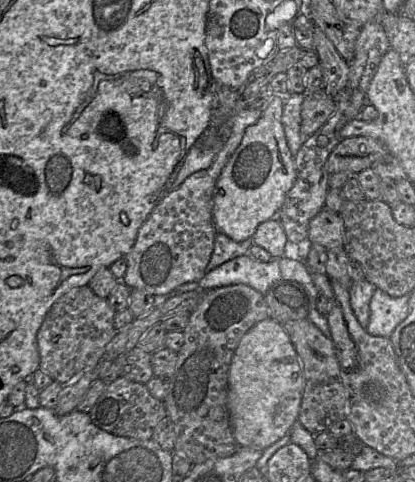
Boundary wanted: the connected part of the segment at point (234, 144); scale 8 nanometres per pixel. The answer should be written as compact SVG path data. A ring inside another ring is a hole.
M244 109L238 113L230 137L207 170L215 180L219 178L228 160L240 145L246 128L255 124L261 114L262 109Z

